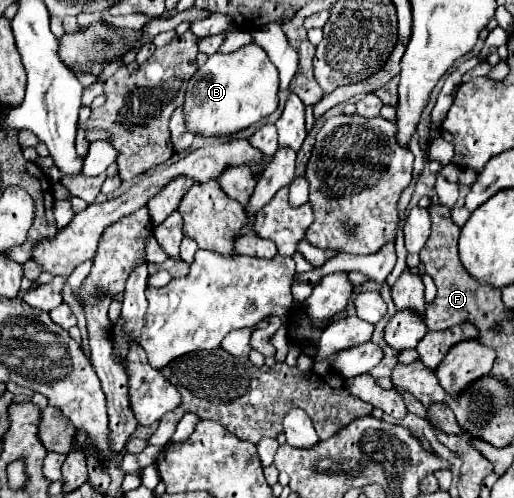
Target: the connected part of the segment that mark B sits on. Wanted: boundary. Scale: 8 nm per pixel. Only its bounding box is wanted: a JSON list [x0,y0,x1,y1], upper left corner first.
[185,42,279,134]

